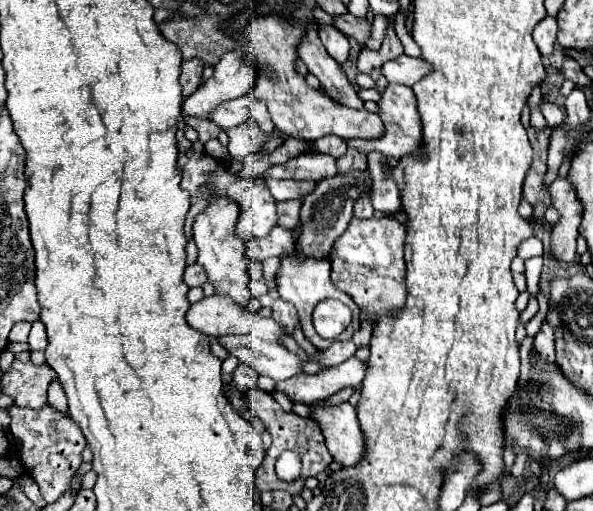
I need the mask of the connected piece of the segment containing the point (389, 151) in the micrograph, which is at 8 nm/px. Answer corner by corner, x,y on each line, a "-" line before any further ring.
388,84
386,92
382,94
380,102
378,102
378,116
384,122
384,136
380,140
362,140
351,139
347,141
348,147
353,147
361,152
368,154
374,150
400,160
402,154
410,154
416,152
420,138
422,138
422,124
420,124
420,114
418,114
418,102
416,96
412,92
412,88
402,86
402,84

